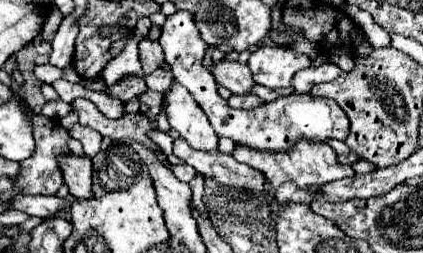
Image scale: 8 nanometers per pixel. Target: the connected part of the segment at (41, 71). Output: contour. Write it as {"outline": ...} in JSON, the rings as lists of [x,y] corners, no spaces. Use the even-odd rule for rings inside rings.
{"outline":[[[45,64],[45,66],[35,66],[35,76],[39,82],[45,82],[45,84],[53,84],[55,80],[61,78],[61,68],[55,68],[51,64]]]}

